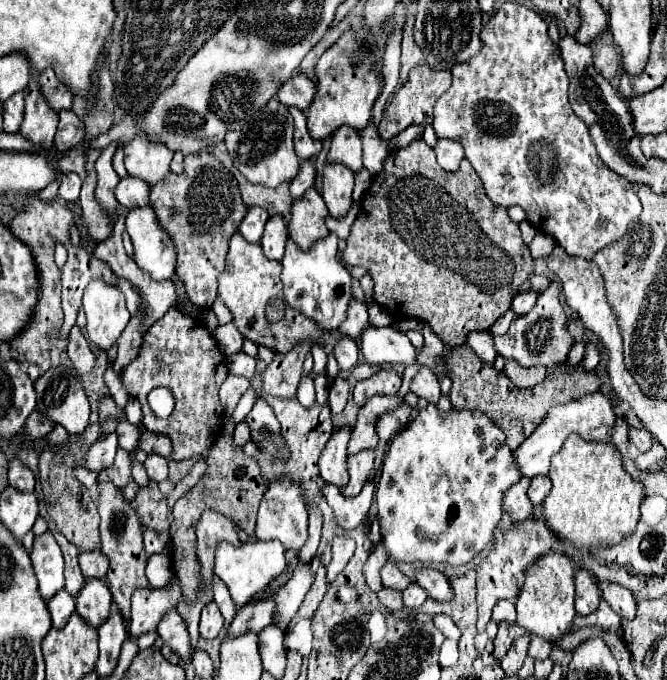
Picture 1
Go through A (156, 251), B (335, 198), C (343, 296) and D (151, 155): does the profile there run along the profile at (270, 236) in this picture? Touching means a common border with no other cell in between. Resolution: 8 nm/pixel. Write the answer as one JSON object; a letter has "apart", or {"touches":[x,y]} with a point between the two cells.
{"A":"apart","B":"apart","C":{"touches":[284,248]},"D":"apart"}

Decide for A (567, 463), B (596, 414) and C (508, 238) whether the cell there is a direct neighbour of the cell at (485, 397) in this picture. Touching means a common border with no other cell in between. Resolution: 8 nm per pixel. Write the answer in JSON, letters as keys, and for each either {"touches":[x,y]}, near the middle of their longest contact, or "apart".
{"A":"apart","B":{"touches":[548,412]},"C":{"touches":[456,346]}}

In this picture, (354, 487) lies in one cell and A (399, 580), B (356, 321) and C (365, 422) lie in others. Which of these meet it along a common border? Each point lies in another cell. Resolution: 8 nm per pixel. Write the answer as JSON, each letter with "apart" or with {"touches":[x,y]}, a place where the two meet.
{"A":"apart","B":"apart","C":{"touches":[360,451]}}

